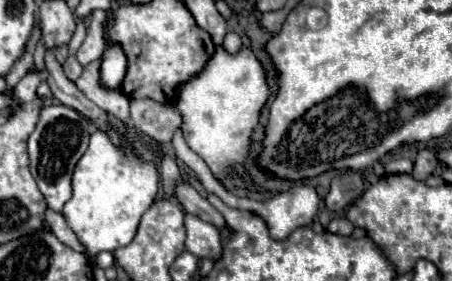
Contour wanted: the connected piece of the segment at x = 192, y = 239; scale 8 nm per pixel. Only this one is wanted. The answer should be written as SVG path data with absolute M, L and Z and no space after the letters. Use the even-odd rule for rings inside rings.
M185 214L185 228L187 228L185 248L191 254L195 254L197 258L209 258L213 262L221 260L223 244L221 234L215 226L203 222L201 218L195 218L193 214Z

